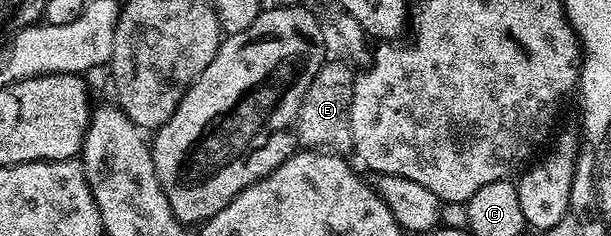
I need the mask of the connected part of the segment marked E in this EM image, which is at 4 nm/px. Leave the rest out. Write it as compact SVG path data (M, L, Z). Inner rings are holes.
M327 59L307 91L299 110L294 129L297 143L306 150L349 153L353 147L353 130L350 126L350 106L353 104L355 71L342 60Z

